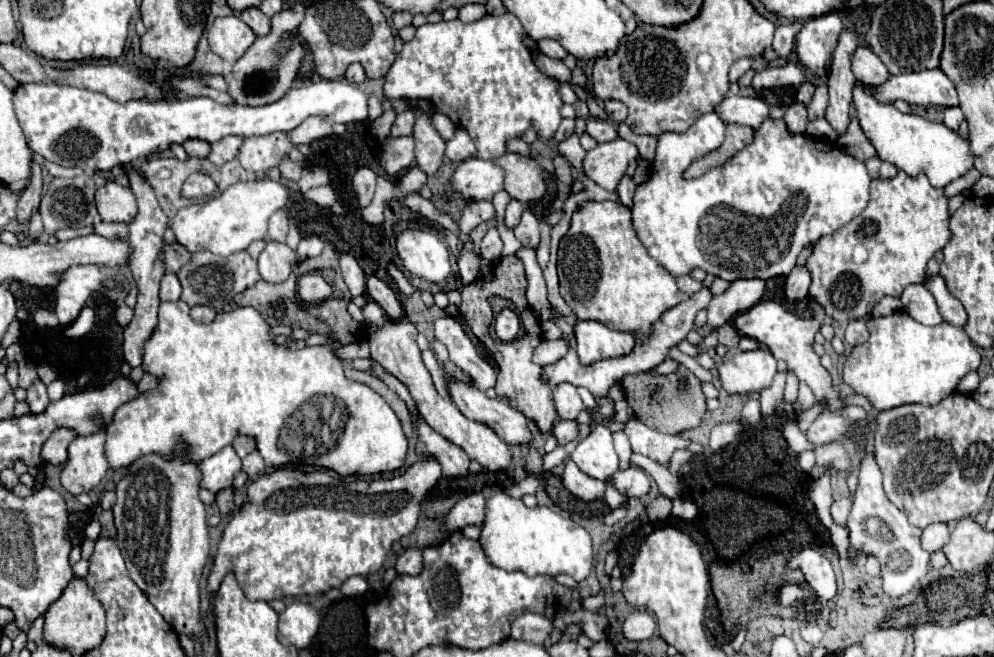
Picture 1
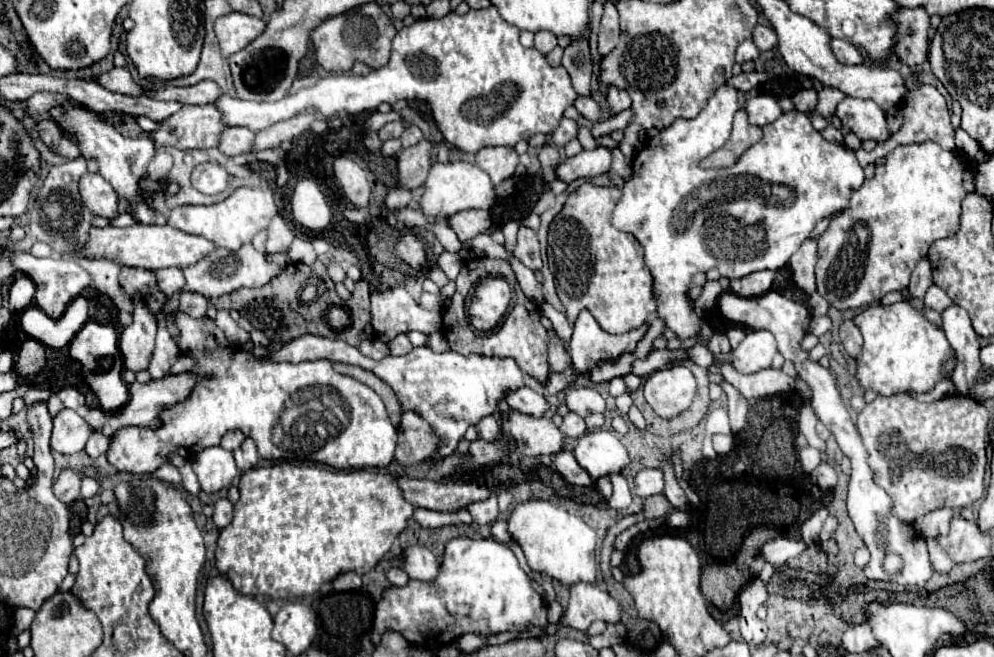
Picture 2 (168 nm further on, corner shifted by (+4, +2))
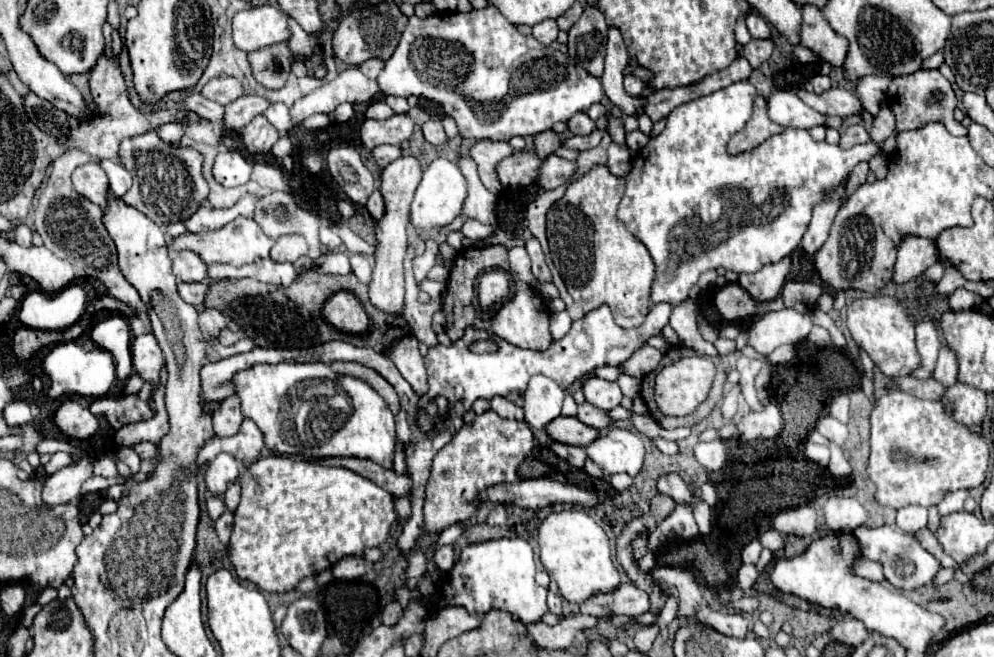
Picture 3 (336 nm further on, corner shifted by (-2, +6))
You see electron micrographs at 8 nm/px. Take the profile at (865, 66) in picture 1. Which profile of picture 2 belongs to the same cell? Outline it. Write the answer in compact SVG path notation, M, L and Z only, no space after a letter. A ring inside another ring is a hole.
M833 38L831 46L833 46L833 52L837 54L837 60L839 60L839 62L845 62L847 66L863 64L863 60L865 60L863 52L861 52L855 44L851 44L851 42L847 42L847 40Z

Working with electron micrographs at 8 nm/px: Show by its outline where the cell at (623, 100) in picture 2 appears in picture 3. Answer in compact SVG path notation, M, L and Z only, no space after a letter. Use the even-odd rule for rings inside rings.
M629 74L629 76L625 76L625 90L627 90L629 94L643 94L643 90L645 90L645 82L639 80L637 76Z

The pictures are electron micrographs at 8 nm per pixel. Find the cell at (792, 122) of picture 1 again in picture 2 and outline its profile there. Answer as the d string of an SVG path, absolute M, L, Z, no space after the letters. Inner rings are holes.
M813 88L811 90L801 90L791 100L793 100L795 110L799 110L803 114L811 114L815 110L815 104L817 104L817 92Z

